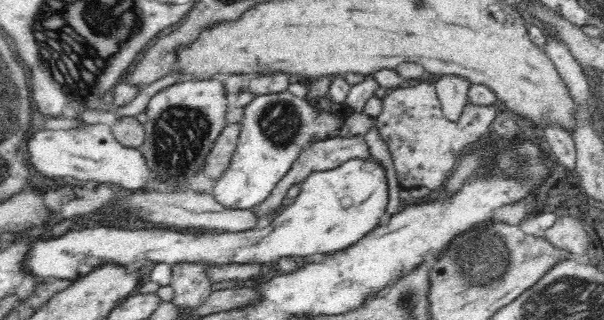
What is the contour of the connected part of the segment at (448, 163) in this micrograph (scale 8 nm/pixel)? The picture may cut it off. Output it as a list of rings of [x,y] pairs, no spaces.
[[[431,81],[413,86],[402,84],[387,91],[382,97],[382,111],[376,120],[377,135],[391,154],[397,173],[398,184],[394,189],[422,187],[433,177],[443,181],[451,175],[451,169],[458,165],[460,158],[470,145],[475,145],[487,131],[496,117],[495,105],[471,105],[467,103],[458,120],[451,121],[442,112]]]

